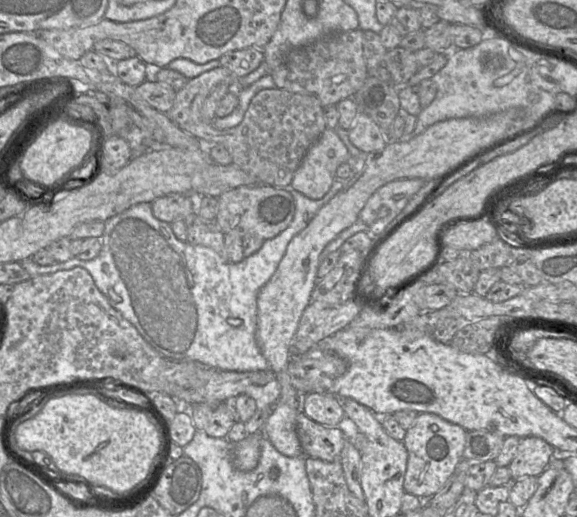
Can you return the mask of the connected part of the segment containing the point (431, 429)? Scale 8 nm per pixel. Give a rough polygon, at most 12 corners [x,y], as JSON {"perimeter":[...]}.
{"perimeter":[[419,413],[402,441],[404,491],[428,500],[463,459],[467,431]]}

